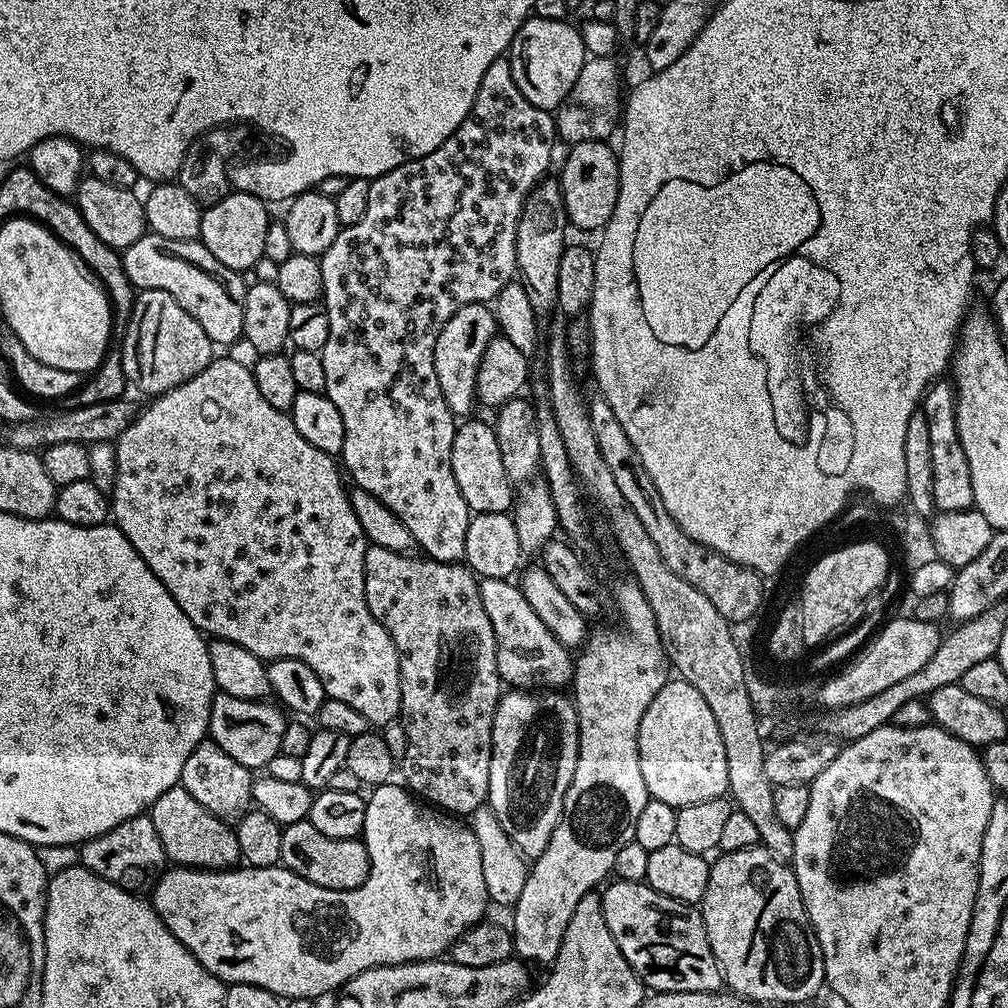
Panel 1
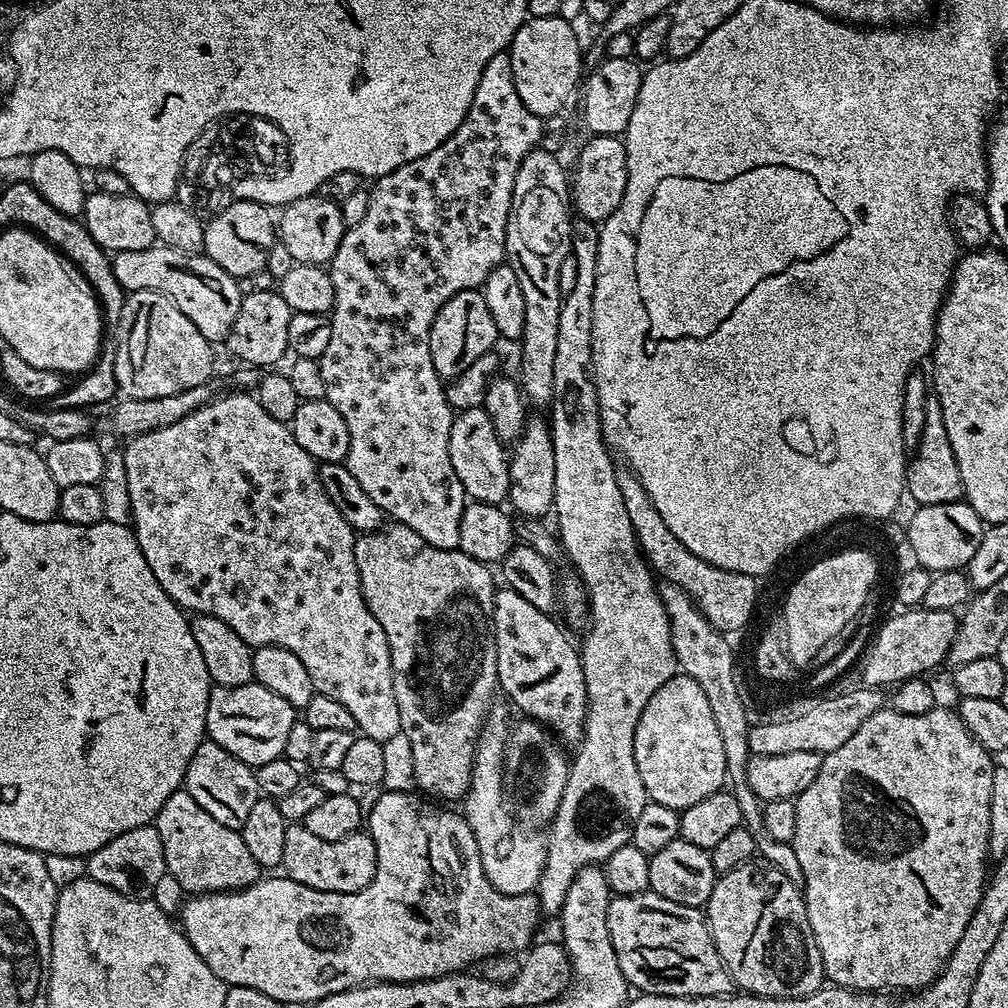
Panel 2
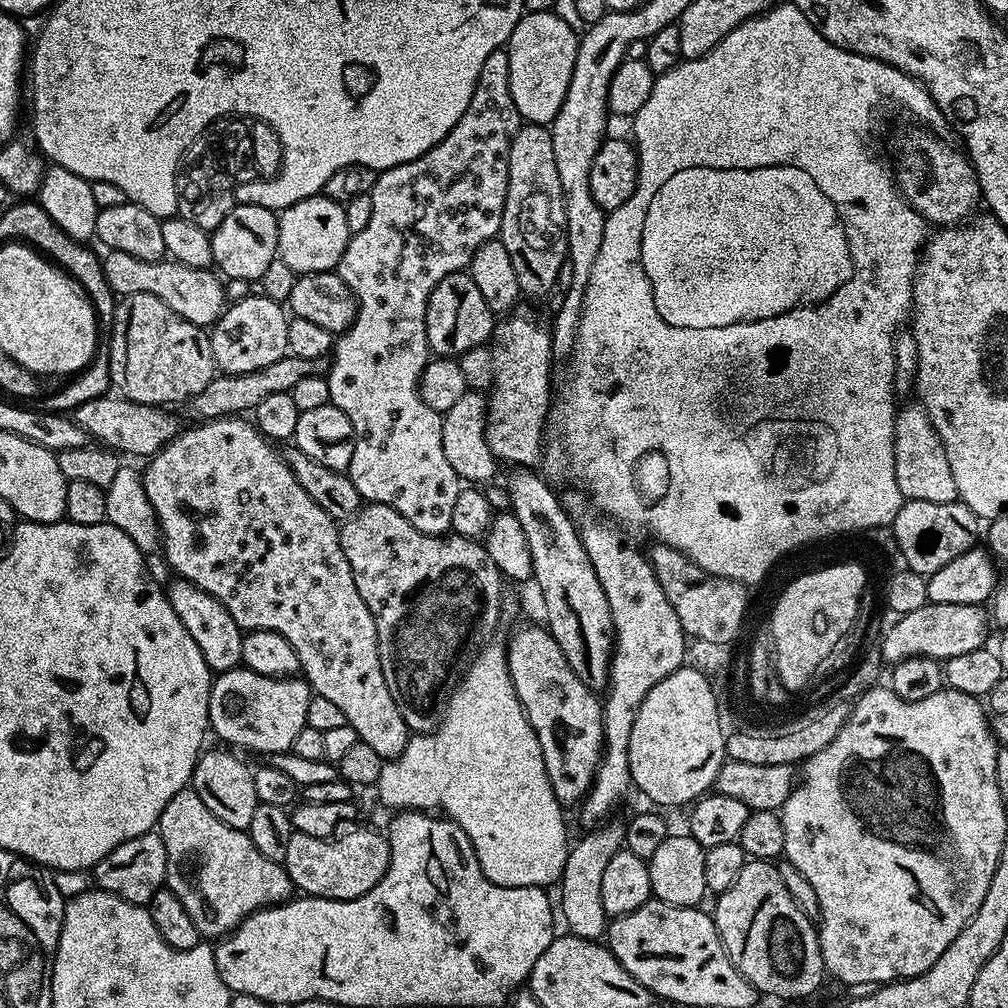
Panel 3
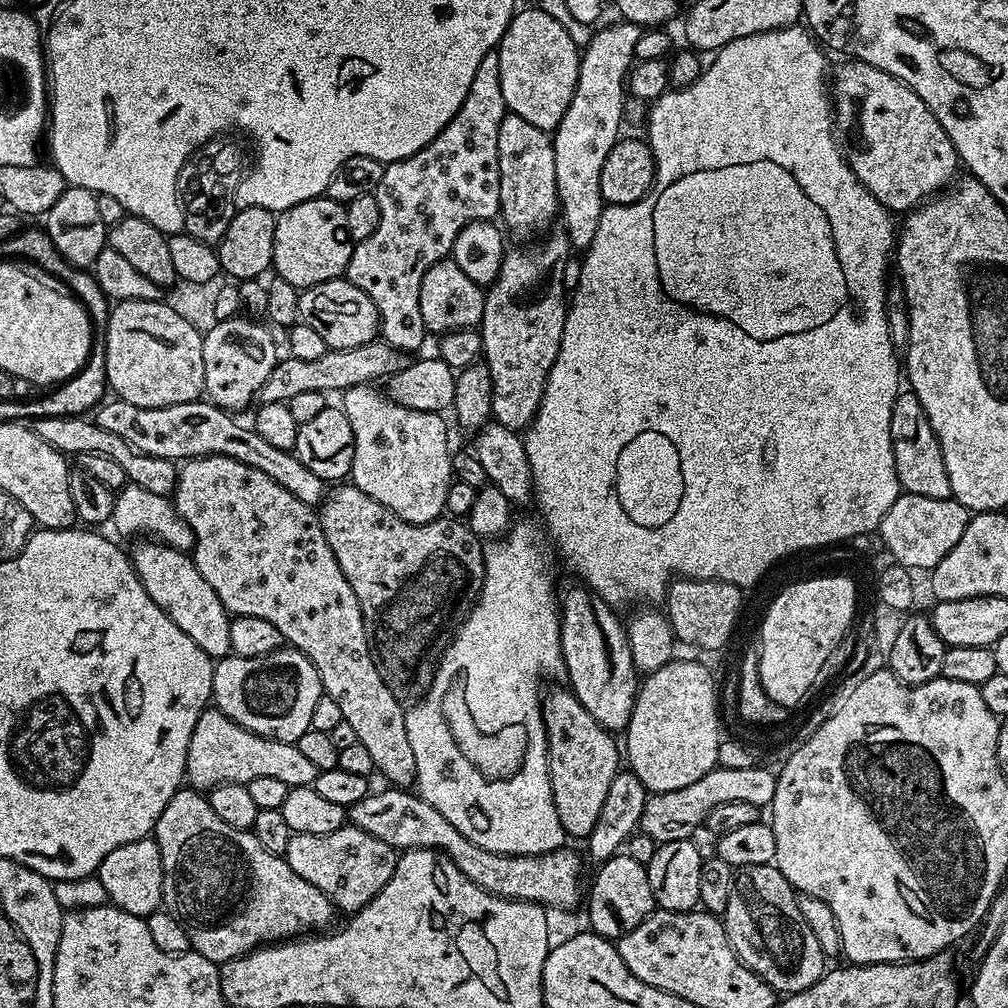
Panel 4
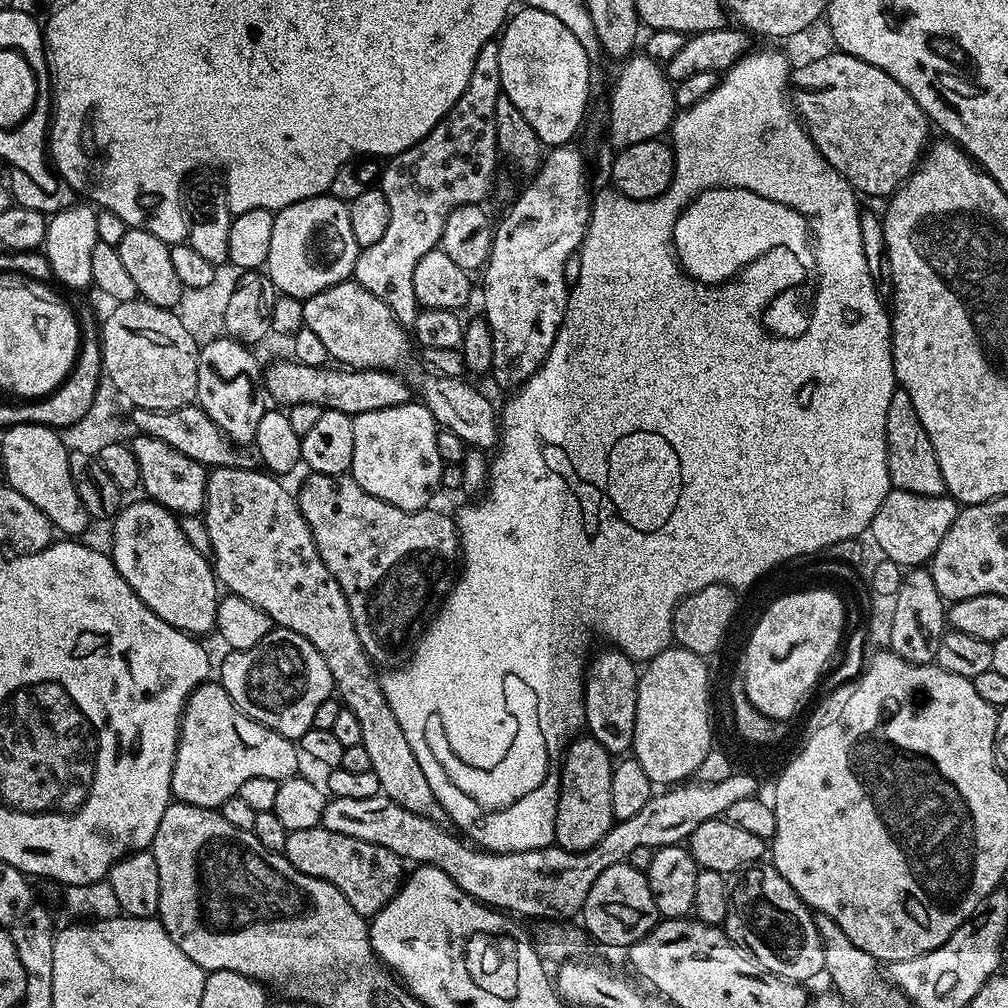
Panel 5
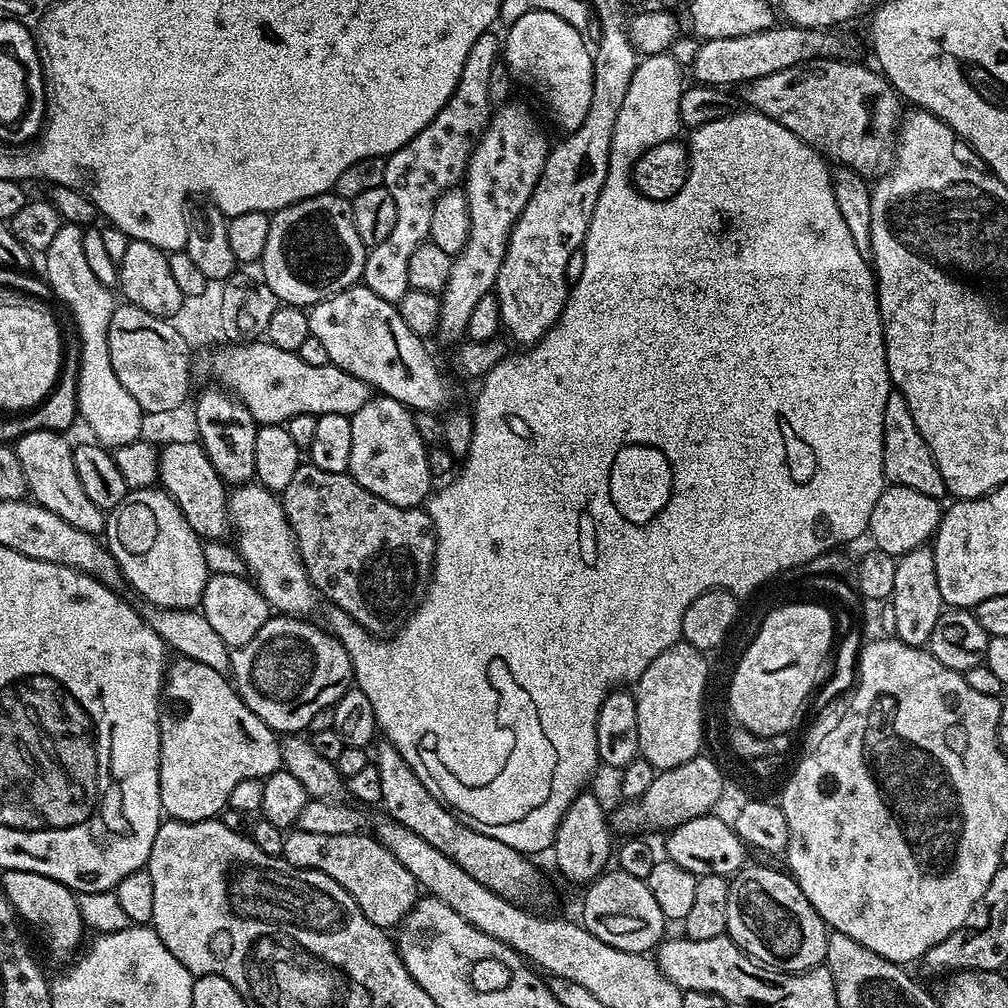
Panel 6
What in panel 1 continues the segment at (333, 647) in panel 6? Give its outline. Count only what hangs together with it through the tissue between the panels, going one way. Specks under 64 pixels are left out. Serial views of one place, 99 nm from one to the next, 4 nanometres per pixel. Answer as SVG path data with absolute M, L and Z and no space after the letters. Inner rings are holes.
M217 691L210 706L208 723L210 739L217 743L230 758L234 758L235 762L240 762L242 766L251 770L267 769L270 758L277 756L282 746L282 730L286 723L286 716L275 703L272 703L273 705L268 703L264 700L234 698L230 694Z

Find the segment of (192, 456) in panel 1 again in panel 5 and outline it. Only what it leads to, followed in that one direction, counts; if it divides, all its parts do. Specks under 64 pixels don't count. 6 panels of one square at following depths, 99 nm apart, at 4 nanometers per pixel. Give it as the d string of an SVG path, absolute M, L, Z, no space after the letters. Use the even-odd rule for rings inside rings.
M214 468L209 471L208 496L204 499L202 515L206 530L210 530L210 563L217 581L223 587L225 584L228 587L225 589L231 595L246 598L246 602L262 609L275 627L302 634L302 638L306 638L306 642L310 642L314 650L326 658L335 695L341 705L350 709L354 718L358 718L358 727L362 730L360 744L366 746L372 772L378 774L381 793L414 814L422 814L435 824L444 824L444 807L434 798L426 782L426 774L422 774L422 766L418 766L418 758L414 758L414 750L410 750L410 742L406 742L406 734L402 734L402 726L398 726L398 718L394 718L390 702L386 702L377 669L364 653L362 642L358 642L358 630L354 630L354 618L350 614L346 594L342 594L334 574L326 570L326 562L322 562L314 546L310 526L306 526L306 518L302 518L302 510L295 495L291 491L288 493L279 483L283 484L275 475L264 470Z

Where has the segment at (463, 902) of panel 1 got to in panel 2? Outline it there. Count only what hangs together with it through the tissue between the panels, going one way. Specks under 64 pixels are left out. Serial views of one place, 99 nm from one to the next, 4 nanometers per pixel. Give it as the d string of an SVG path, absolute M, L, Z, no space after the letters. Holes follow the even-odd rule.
M384 790L381 791L381 793L381 796L373 802L372 809L369 807L366 812L366 832L367 835L371 836L374 846L378 850L378 870L374 874L370 886L366 886L357 892L323 892L322 890L314 890L310 886L302 886L302 882L294 882L286 874L268 874L257 880L256 883L251 884L249 888L238 888L235 890L225 890L223 892L201 892L187 897L188 901L185 902L184 909L180 912L180 920L178 916L179 927L182 929L184 937L186 937L190 942L190 946L194 946L194 950L198 950L198 958L202 958L202 962L206 962L206 966L210 966L210 970L214 970L214 974L218 974L218 978L222 978L225 984L229 986L246 986L247 988L253 988L262 994L266 994L270 998L280 1001L281 1005L284 1006L288 1006L288 1004L308 1003L308 1005L311 1005L313 1002L326 998L330 994L338 994L339 992L345 992L351 988L359 988L361 984L409 984L410 982L418 982L419 980L437 980L439 976L445 976L451 972L463 972L471 969L473 967L471 964L475 964L475 966L479 965L481 962L492 956L523 953L525 949L533 943L534 937L532 937L532 935L536 932L536 923L538 923L539 920L542 920L540 901L532 894L526 896L502 894L489 882L486 878L486 870L482 870L482 858L480 857L480 851L478 850L478 842L474 842L474 834L470 830L468 821L464 819L463 815L461 815L459 811L451 812L451 810L448 809L451 807L441 806L439 803L433 802L431 799L425 798L420 794L412 796L413 793L411 791L389 792Z

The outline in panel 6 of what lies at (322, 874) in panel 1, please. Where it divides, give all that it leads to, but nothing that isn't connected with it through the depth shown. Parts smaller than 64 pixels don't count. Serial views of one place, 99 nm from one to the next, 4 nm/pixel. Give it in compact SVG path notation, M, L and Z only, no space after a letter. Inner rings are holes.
M289 831L284 838L284 859L295 868L309 868L334 878L354 902L374 922L374 926L392 930L403 920L404 915L416 905L418 885L416 879L390 854L386 845L380 843L375 835L364 836L360 832L350 834L306 834Z

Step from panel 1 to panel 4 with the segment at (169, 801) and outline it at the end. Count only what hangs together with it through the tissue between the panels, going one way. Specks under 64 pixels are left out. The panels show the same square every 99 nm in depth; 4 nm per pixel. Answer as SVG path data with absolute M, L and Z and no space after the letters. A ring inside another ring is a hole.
M181 786L174 798L166 802L166 810L162 810L154 829L154 839L158 842L158 850L162 850L163 907L176 912L177 922L184 927L192 943L189 944L191 951L202 954L202 958L218 966L261 946L290 940L311 933L313 929L324 930L333 923L334 906L318 886L310 886L306 878L298 878L284 857L270 854L251 831L235 829L220 821L211 809L209 797L191 786Z

